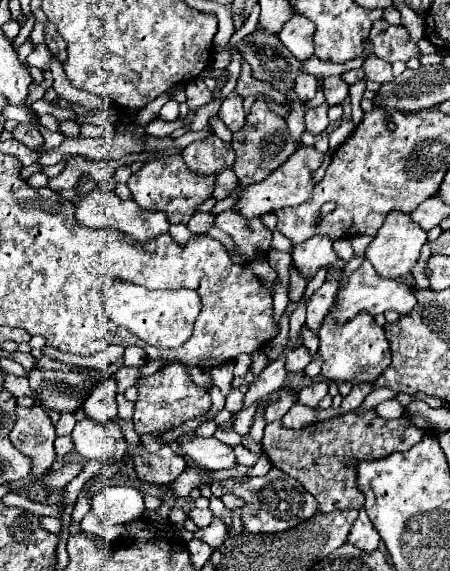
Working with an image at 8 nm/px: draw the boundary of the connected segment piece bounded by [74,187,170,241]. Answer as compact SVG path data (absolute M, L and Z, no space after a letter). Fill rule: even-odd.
M94 187L90 193L82 195L80 201L76 203L76 221L80 225L86 227L94 227L94 229L102 229L102 227L112 227L118 229L130 237L134 237L136 241L148 241L160 233L166 233L170 223L166 219L164 213L160 211L144 211L136 205L134 199L120 199L116 197L116 193L112 191L104 191L100 187Z

